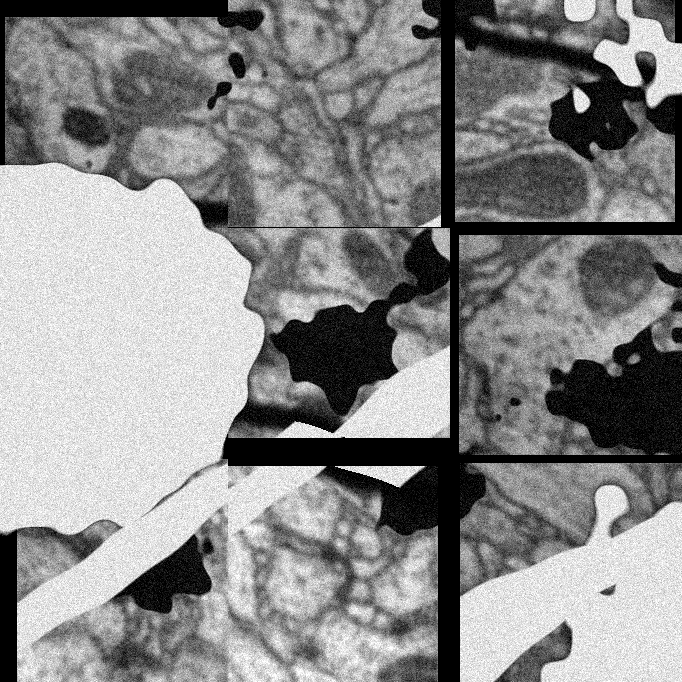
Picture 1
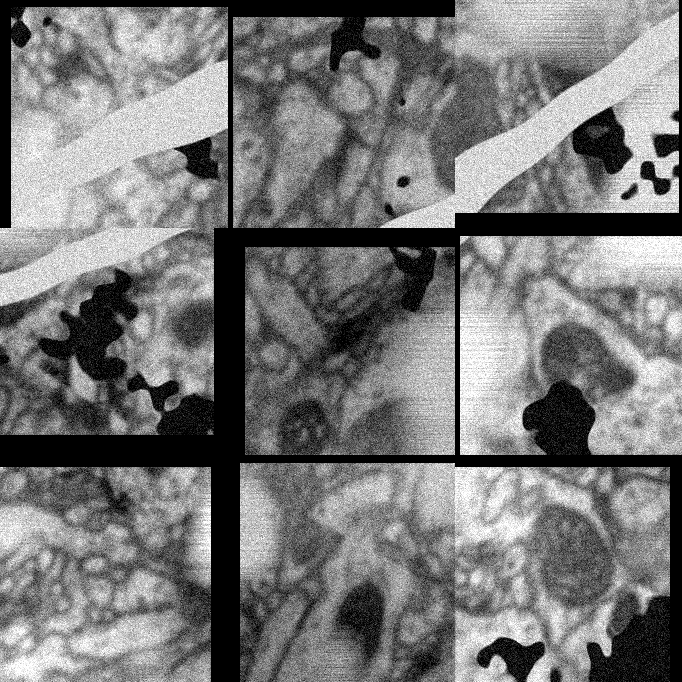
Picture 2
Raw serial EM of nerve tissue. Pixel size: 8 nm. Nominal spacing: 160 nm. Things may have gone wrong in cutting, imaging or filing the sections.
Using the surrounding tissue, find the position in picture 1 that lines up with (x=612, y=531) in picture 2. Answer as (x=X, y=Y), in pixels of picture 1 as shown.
(x=173, y=133)

